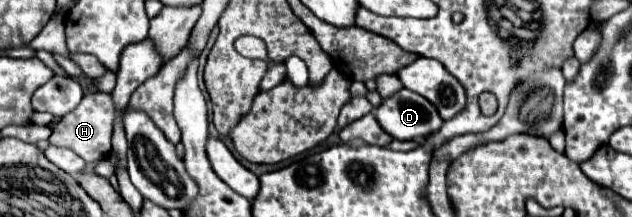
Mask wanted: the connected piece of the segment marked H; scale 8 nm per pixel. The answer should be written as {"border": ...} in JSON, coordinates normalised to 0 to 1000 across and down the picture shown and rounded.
{"border":[[[141,424],[141,433],[131,442],[128,479],[116,516],[109,516],[100,544],[87,544],[84,553],[84,581],[81,581],[84,618],[81,618],[78,654],[84,673],[97,673],[97,682],[116,691],[134,747],[157,747],[160,728],[166,728],[172,710],[182,525],[185,525],[185,498],[182,498],[182,470],[179,470],[179,433]]]}

